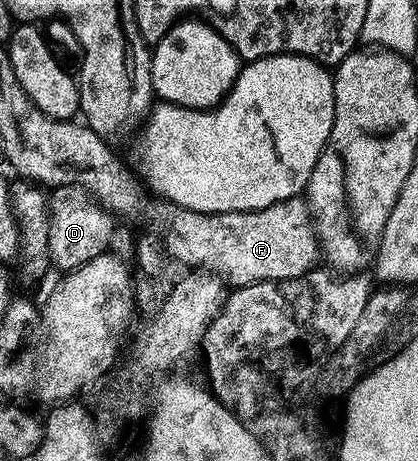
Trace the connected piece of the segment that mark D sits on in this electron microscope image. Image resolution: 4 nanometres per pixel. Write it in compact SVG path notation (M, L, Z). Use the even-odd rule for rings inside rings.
M60 186L55 194L50 198L50 261L62 272L69 272L111 249L116 219L81 186Z

